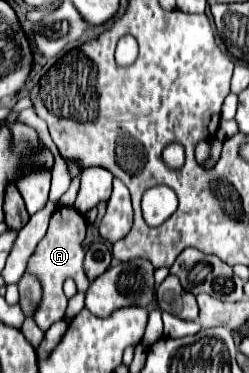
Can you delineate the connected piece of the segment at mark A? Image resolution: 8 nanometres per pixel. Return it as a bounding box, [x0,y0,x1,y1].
[28,207,90,329]

